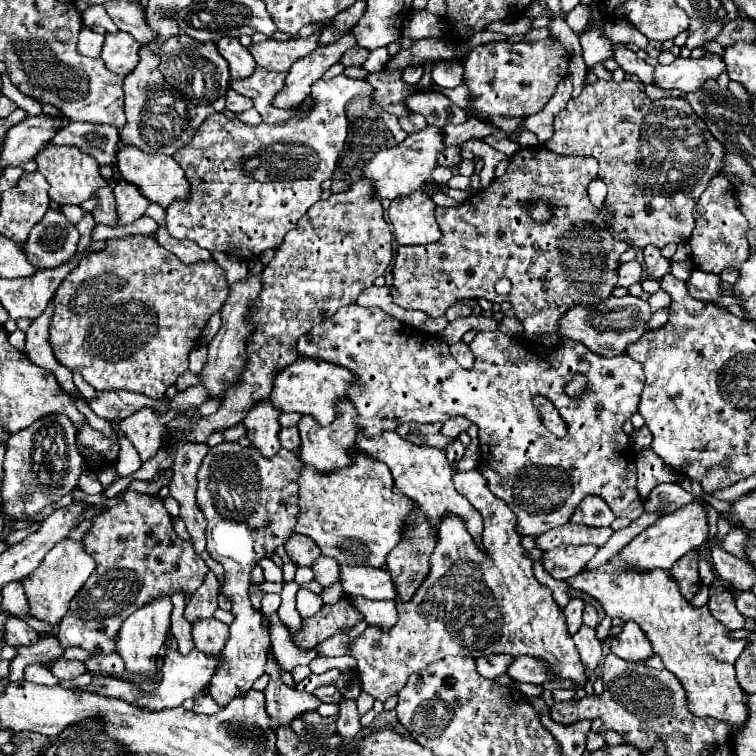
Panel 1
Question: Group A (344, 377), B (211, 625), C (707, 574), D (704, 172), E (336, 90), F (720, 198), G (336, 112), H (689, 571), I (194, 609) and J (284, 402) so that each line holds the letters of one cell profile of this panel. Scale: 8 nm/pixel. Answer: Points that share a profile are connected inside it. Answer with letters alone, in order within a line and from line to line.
A J
B
C
D
E G
F
H
I

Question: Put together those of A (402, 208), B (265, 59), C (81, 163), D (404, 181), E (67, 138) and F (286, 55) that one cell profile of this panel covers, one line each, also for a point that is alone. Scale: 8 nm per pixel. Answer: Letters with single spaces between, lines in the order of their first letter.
A
B F
C
D
E

